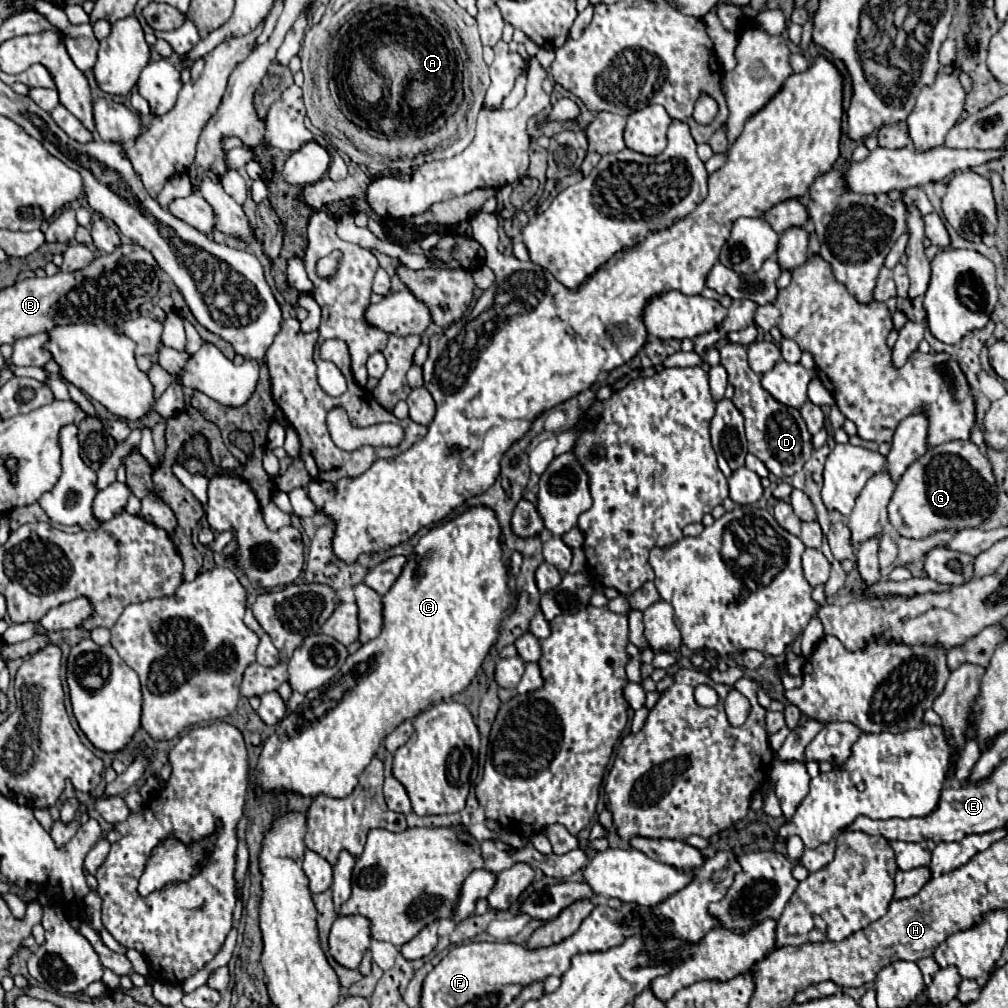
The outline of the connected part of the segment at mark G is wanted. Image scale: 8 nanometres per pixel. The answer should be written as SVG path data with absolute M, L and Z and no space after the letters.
M949 441L927 449L927 453L921 455L915 463L911 463L909 469L901 475L889 503L889 521L895 527L895 531L901 533L903 537L921 539L939 529L979 527L993 507L995 507L995 479L991 473L991 463L987 461L985 453L973 441Z

